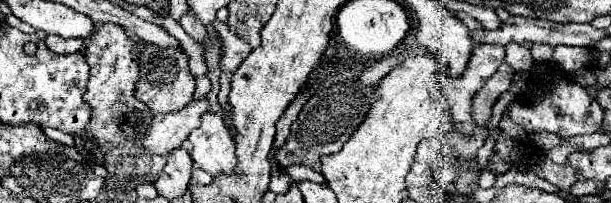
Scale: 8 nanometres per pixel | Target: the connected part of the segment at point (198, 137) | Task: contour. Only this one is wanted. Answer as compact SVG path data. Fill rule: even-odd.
M205 112L201 116L201 126L189 134L189 146L195 166L211 176L231 174L237 166L235 142L221 114Z

